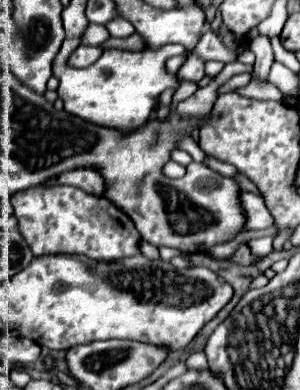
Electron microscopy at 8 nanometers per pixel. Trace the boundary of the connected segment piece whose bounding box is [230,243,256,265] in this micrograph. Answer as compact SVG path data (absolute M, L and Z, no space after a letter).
M244 243L244 245L240 245L238 247L238 251L230 257L234 263L238 263L238 265L252 265L254 261L256 261L256 257L248 251L248 245Z

